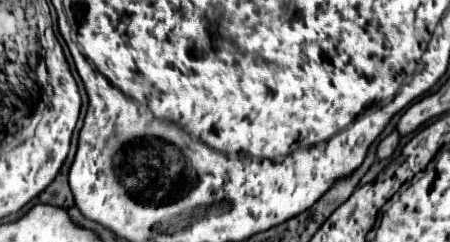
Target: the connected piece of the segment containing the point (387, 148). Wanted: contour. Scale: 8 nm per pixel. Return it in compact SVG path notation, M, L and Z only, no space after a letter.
M392 132L390 136L386 136L386 138L378 144L378 148L376 148L376 160L386 160L386 158L390 158L392 152L396 150L396 146L398 146L398 140L400 140L398 132Z

